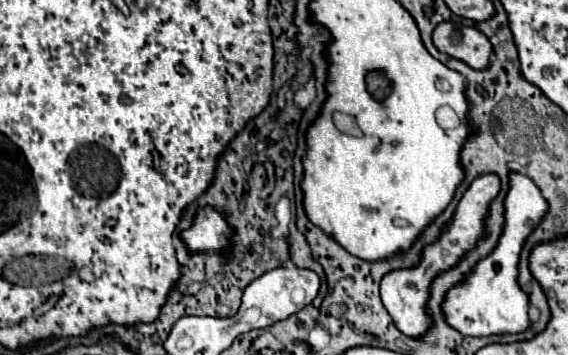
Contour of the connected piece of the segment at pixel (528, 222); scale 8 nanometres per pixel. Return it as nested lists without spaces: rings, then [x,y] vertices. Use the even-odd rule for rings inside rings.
[[[520,172],[508,174],[508,186],[510,188],[504,198],[504,226],[496,248],[486,258],[482,258],[460,284],[452,286],[442,300],[446,322],[466,336],[516,334],[530,326],[528,296],[524,296],[516,284],[518,254],[524,240],[528,238],[528,232],[532,232],[532,228],[536,228],[536,224],[542,220],[548,204],[536,184]]]

